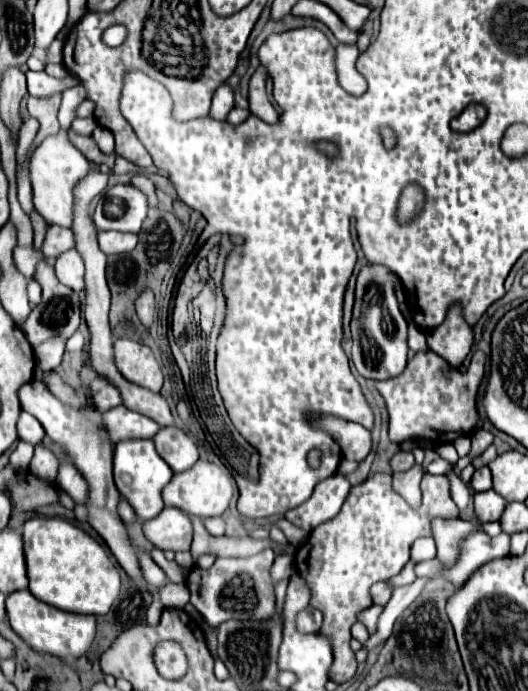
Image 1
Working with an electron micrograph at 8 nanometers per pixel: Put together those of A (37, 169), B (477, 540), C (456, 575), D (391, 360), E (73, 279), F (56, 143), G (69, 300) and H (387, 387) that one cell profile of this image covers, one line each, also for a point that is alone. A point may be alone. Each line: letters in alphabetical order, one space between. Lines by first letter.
A F
B C
D
E
G
H

